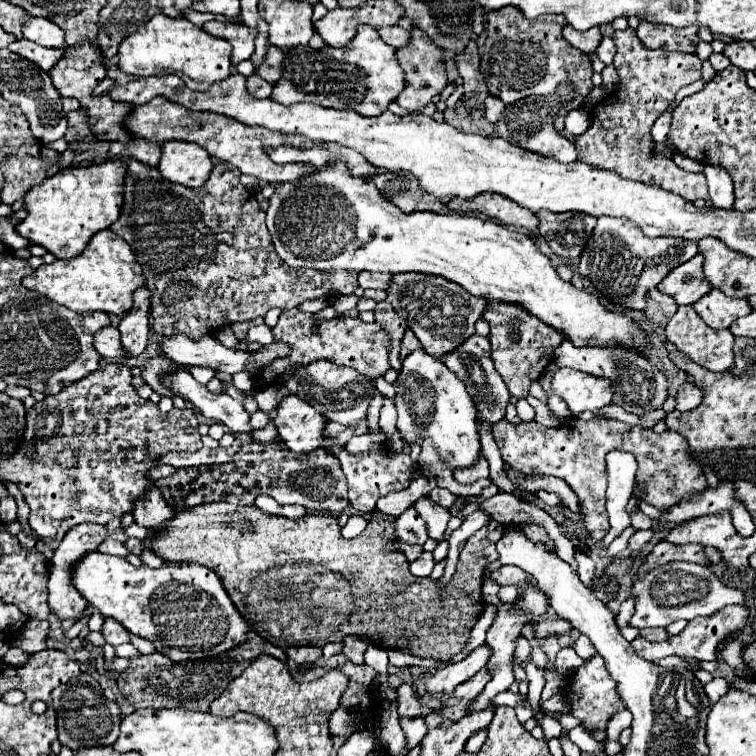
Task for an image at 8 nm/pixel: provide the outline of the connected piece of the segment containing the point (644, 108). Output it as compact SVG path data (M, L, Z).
M634 28L616 30L612 34L612 40L616 44L616 56L614 56L614 68L618 72L620 84L590 112L590 128L576 136L574 146L578 150L578 160L596 166L606 168L622 178L638 180L646 184L658 184L666 190L672 190L686 200L698 200L704 198L706 204L710 202L706 178L702 172L686 172L674 164L672 158L656 152L654 140L650 136L650 128L654 120L668 108L668 104L676 98L676 92L702 78L700 66L702 60L696 54L684 54L684 52L662 52L662 50L648 50L638 40Z

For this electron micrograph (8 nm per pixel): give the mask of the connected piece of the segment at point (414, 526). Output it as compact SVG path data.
M414 508L404 510L400 516L394 518L394 528L396 528L396 538L406 544L424 544L428 540L426 524L418 516Z

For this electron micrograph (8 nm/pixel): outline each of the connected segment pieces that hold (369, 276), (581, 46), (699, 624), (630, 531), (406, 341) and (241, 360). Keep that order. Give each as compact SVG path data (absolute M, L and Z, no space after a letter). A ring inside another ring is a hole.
M358 272L358 280L360 286L366 288L386 288L386 282L390 280L390 274L382 274L382 272Z
M564 26L562 36L564 36L574 48L578 48L578 50L582 50L582 52L586 52L586 54L592 54L592 52L596 50L600 38L602 38L598 28L590 28L590 30L586 30L586 32L578 32L578 30L574 30L572 26Z
M734 604L734 606L726 606L718 612L714 612L712 616L698 616L698 618L690 620L688 626L680 634L672 636L666 642L646 642L642 638L636 638L636 640L630 642L630 646L636 650L638 656L642 656L644 660L650 660L650 662L656 662L656 660L660 660L664 656L672 656L672 654L686 656L686 658L696 658L696 660L714 660L716 654L718 654L720 644L726 638L738 634L746 626L746 622L748 622L748 608Z
M632 527L626 528L620 536L615 538L615 540L606 549L607 557L615 557L619 552L628 547L629 538L635 533L635 529Z
M408 328L406 330L406 334L404 334L404 338L402 338L402 346L400 346L400 358L406 358L406 354L410 354L410 352L414 352L414 350L418 350L422 344L418 342L418 338L414 336L414 332Z
M182 334L168 336L162 342L162 352L176 364L182 366L208 366L220 374L236 374L250 366L254 352L234 350L220 344L212 334L206 334L200 340L190 340Z

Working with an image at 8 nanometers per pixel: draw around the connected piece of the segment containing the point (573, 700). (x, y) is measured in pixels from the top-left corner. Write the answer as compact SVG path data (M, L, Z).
M602 658L588 660L586 664L582 664L570 676L568 684L564 686L564 698L568 702L568 714L572 714L574 718L578 718L580 726L588 734L594 734L596 730L606 730L606 722L612 718L612 714L624 710L624 704L620 702L620 698L616 694L616 684L610 678L610 674L606 672Z

